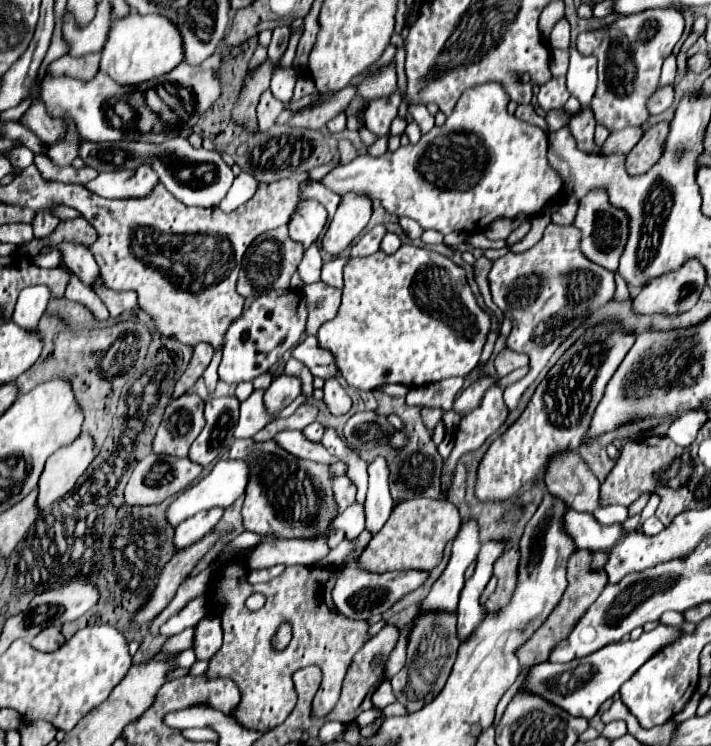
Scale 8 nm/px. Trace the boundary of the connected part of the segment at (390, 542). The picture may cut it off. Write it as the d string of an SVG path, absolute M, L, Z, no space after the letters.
M415 498L395 506L389 518L389 530L381 530L373 538L359 558L359 564L371 572L391 572L391 570L433 570L441 558L445 544L455 538L461 516L459 510L449 500L429 500Z

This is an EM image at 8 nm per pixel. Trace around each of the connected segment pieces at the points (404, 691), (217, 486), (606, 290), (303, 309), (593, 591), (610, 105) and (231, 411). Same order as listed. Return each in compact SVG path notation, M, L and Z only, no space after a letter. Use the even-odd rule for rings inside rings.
M417 612L407 638L405 666L391 678L397 702L401 702L409 712L417 712L433 698L437 698L449 678L449 670L453 668L459 644L457 612Z
M219 460L209 476L201 478L197 484L193 484L185 492L181 492L171 502L171 506L167 508L169 524L177 526L177 524L181 524L183 520L187 520L189 516L193 516L201 510L211 510L211 508L217 508L217 506L221 506L221 508L231 506L239 496L245 494L247 480L249 480L249 462L245 462L245 460Z
M549 224L543 238L521 254L505 254L495 260L489 272L489 286L493 302L513 322L513 330L507 340L507 348L529 356L531 370L525 378L505 388L503 398L509 410L513 410L521 394L537 378L539 370L549 362L559 344L581 324L583 316L599 306L607 304L615 294L613 272L589 262L581 252L581 232L575 226ZM585 272L585 292L579 290L579 280L573 274ZM539 326L539 330L537 330Z
M271 290L253 300L243 314L229 326L225 336L223 360L219 364L219 380L227 384L239 384L253 380L271 366L275 366L287 350L299 344L307 322L307 300L303 290Z
M577 550L575 554L571 554L569 564L567 564L567 580L569 586L559 602L559 606L553 610L553 616L547 618L547 622L535 632L533 638L529 638L529 642L525 646L521 646L519 650L519 662L521 666L533 666L539 662L545 662L549 658L549 652L555 644L559 644L563 638L567 638L567 634L571 632L573 624L581 618L581 614L597 600L597 594L601 594L601 590L607 584L607 572L591 572L589 570L589 562L591 562L591 552L589 550Z
M649 8L639 14L617 18L605 32L607 38L599 38L597 32L591 32L593 38L589 38L587 32L577 36L577 50L599 60L599 86L591 102L599 124L615 132L627 126L641 126L649 118L645 102L657 90L663 60L681 40L683 28L685 20L675 8Z
M235 396L209 398L205 400L204 416L207 426L189 450L189 460L201 466L211 464L229 450L233 442L233 428L239 420L239 402Z

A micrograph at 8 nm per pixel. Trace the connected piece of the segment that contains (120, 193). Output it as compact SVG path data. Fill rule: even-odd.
M139 166L135 172L117 170L117 172L101 172L95 180L83 184L89 192L101 198L143 198L159 184L157 174L149 170L149 166Z

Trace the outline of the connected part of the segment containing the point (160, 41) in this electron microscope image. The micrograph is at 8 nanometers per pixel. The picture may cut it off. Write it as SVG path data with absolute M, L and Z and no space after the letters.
M129 12L125 18L117 18L109 28L107 42L101 50L101 70L119 84L141 84L165 76L183 60L185 52L181 32L161 14L141 16L137 12Z

